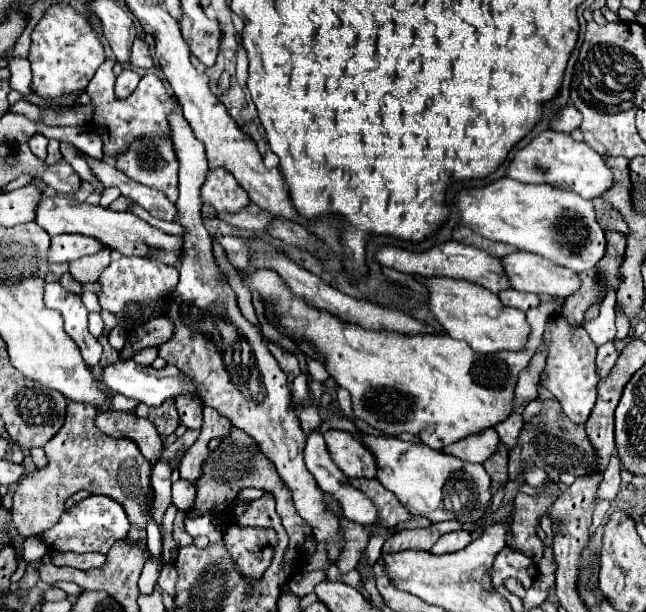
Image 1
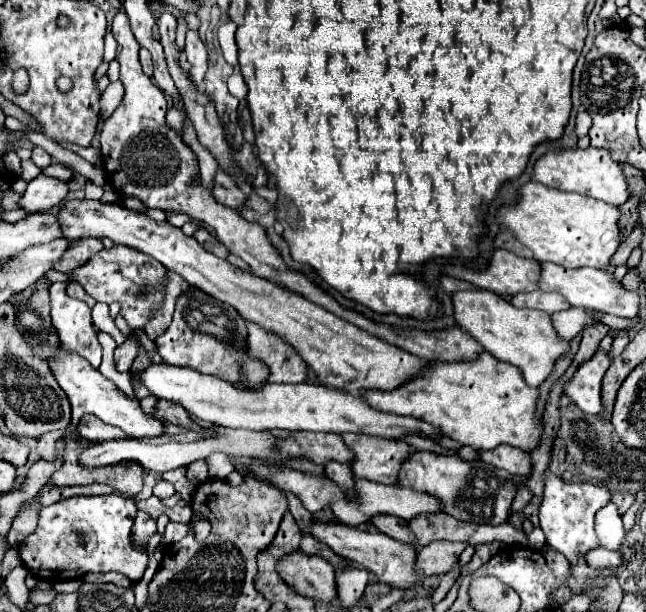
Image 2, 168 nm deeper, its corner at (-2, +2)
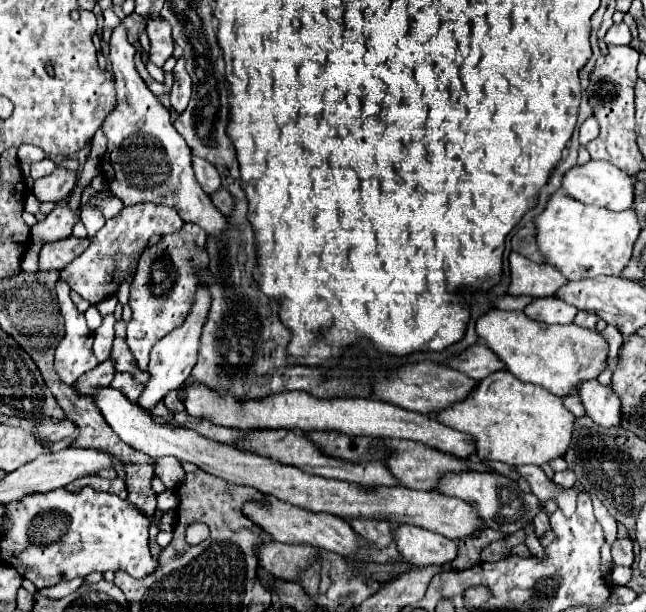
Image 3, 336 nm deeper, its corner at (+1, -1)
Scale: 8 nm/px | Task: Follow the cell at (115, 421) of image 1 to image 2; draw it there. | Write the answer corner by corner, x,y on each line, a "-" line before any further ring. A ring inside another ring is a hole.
83,416
77,430
87,440
99,440
99,442
101,440
127,440
127,436
119,428
113,428
105,422
97,420
95,416

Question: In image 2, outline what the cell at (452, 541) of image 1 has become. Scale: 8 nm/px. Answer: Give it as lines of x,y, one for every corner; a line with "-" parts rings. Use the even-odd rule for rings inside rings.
437,540
433,544
427,544
419,550
417,572
421,574
421,578
451,572
457,566
457,560
465,548
467,548
467,542

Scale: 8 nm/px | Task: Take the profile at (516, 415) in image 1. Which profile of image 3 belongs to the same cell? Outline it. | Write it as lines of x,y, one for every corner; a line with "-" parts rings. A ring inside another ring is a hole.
490,309
476,321
478,337
506,363
508,371
524,383
534,383
552,395
578,393
580,383
596,379
608,367
608,343
594,329
578,325
536,323
522,311

